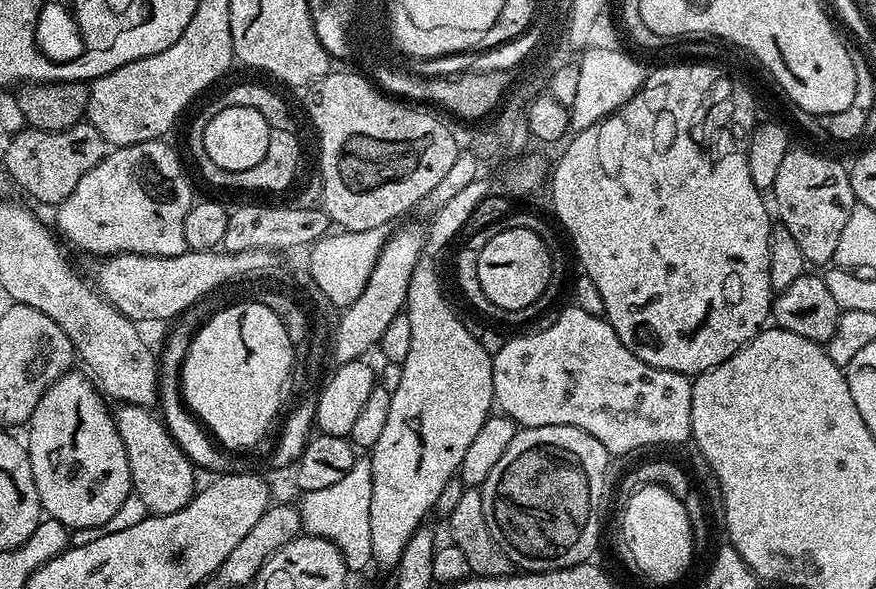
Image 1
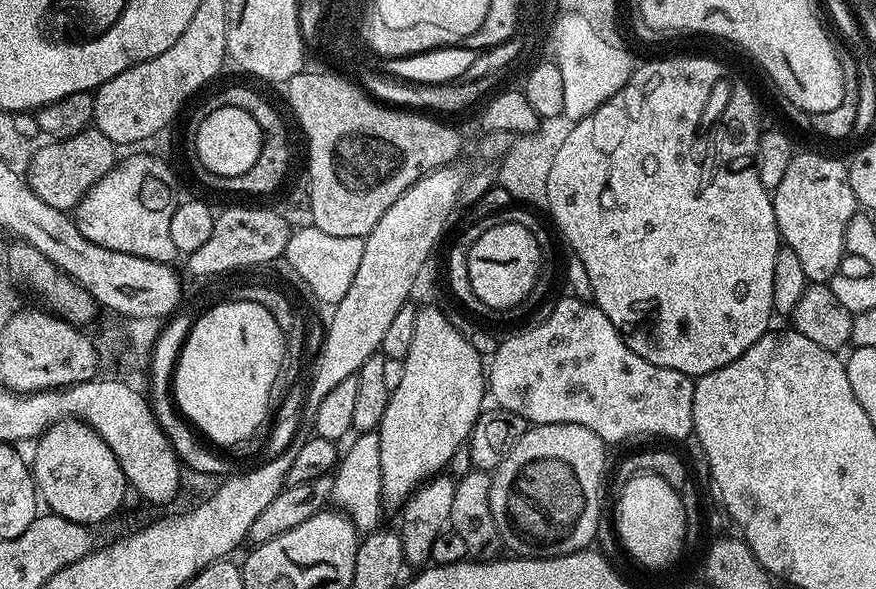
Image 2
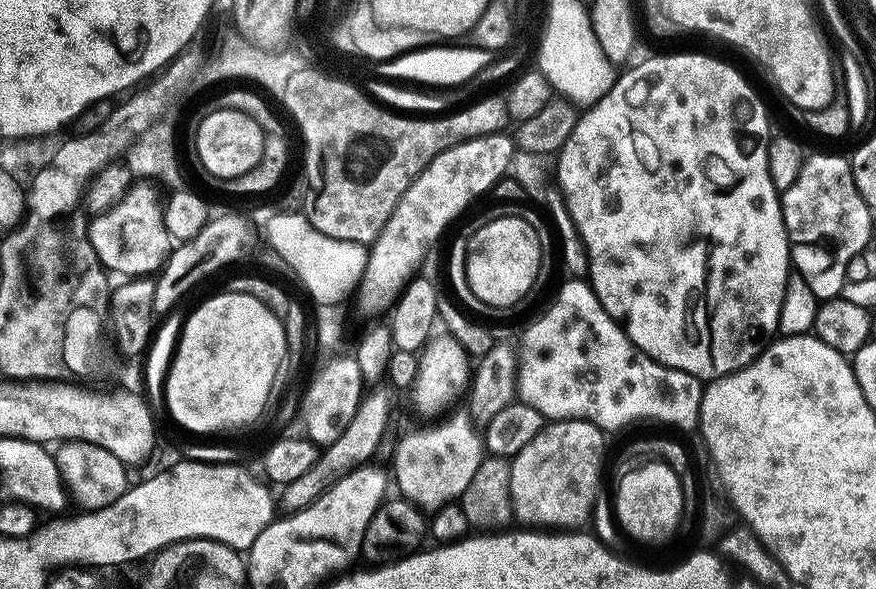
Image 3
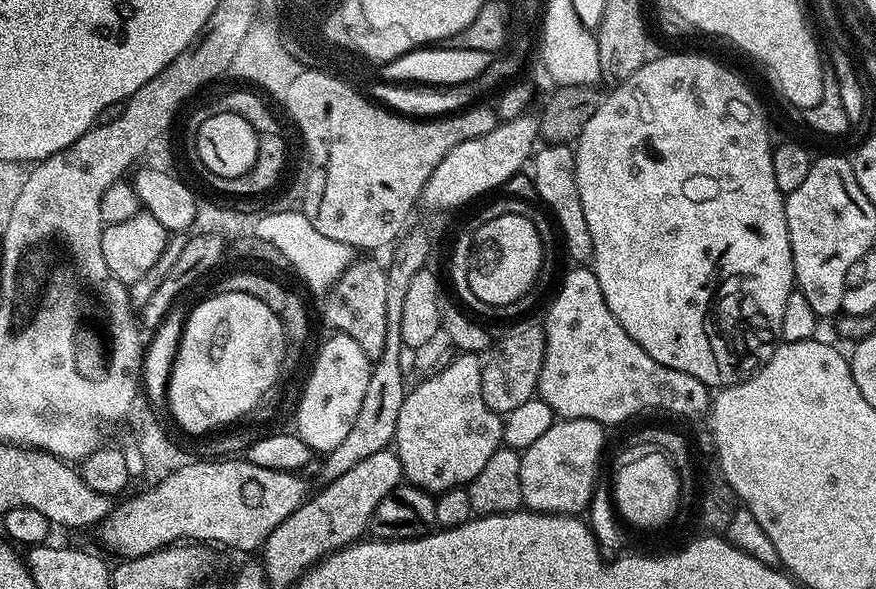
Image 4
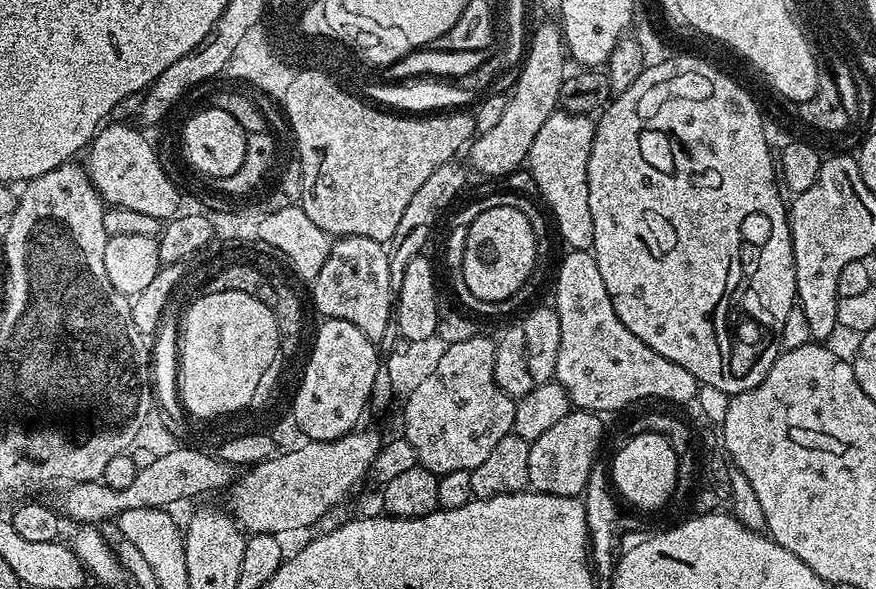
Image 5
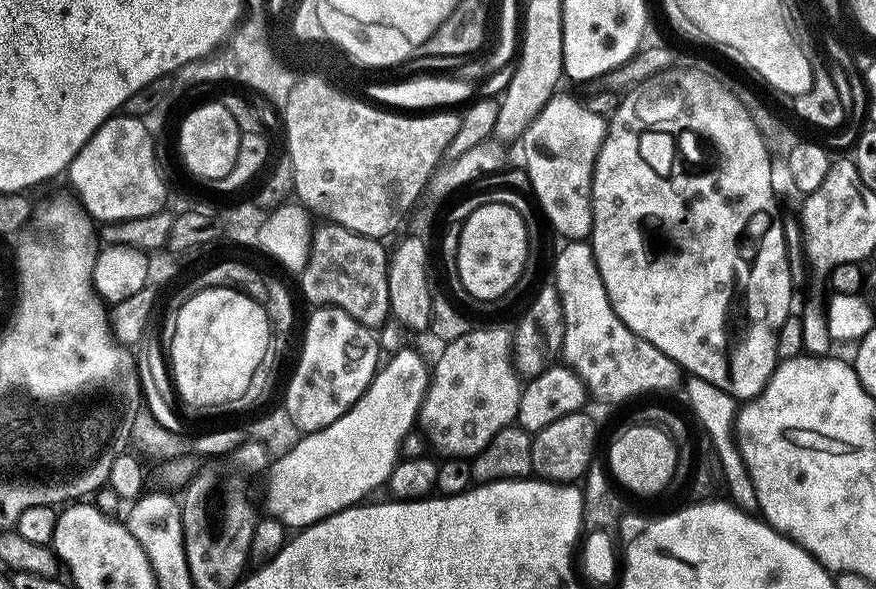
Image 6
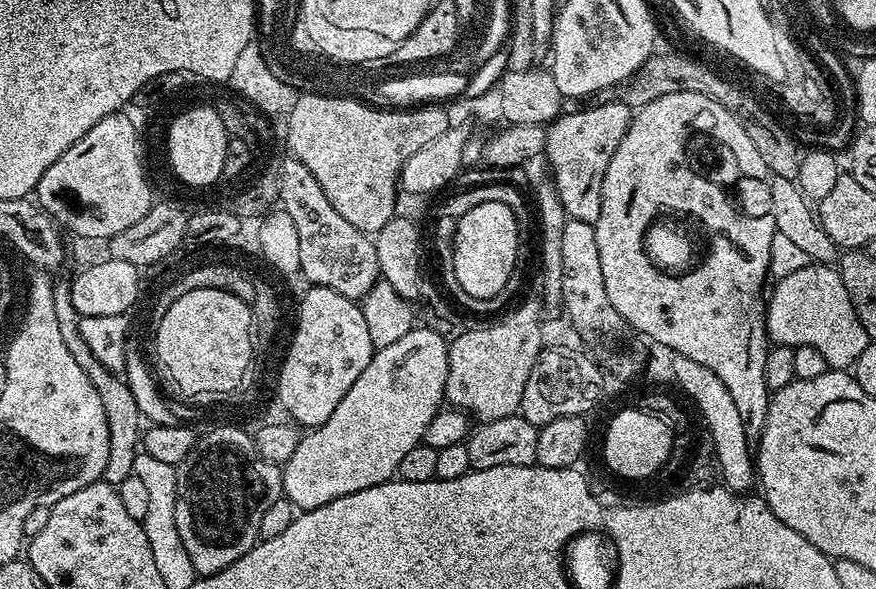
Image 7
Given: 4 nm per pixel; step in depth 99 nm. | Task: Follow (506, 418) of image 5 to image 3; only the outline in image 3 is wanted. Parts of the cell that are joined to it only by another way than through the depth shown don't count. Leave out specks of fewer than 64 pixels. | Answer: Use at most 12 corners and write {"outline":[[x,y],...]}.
{"outline":[[466,414],[396,444],[399,495],[455,504],[486,458]]}

